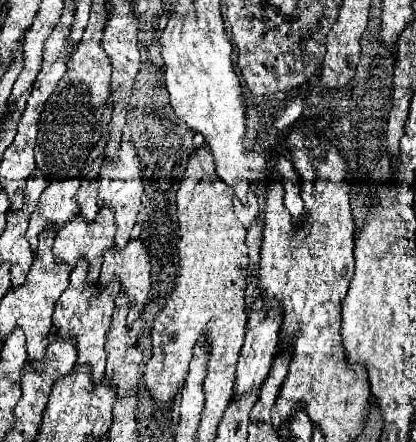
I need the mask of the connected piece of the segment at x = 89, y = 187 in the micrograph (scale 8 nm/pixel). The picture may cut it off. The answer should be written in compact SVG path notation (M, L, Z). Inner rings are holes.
M84 178L78 192L76 192L76 202L80 206L80 216L84 216L84 220L90 224L94 222L96 214L98 214L98 198L96 198L96 180L94 178Z

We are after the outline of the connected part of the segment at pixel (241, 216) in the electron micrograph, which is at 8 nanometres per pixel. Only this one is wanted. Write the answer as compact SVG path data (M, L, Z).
M254 192L248 196L246 204L240 204L240 200L234 198L234 214L244 228L252 226L252 222L258 218L258 198L254 196Z

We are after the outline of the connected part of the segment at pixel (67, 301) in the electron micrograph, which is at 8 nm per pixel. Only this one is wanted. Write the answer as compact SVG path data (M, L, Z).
M78 262L72 272L70 272L70 286L64 290L64 296L58 298L54 316L52 316L52 326L62 340L76 340L78 348L78 360L76 364L80 366L90 366L92 370L92 380L94 384L100 384L104 380L104 370L106 370L106 352L104 352L104 342L106 342L106 332L110 328L110 318L114 312L114 298L120 292L120 284L114 282L108 286L102 294L98 286L88 286L86 282L86 262Z

